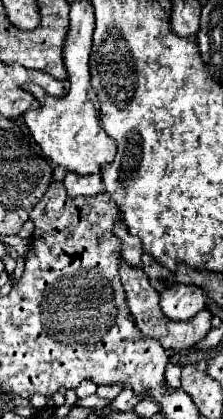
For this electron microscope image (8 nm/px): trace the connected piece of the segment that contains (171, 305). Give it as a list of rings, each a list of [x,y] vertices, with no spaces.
[[[172,285],[160,293],[162,311],[174,321],[186,321],[206,307],[206,295],[196,285]]]

